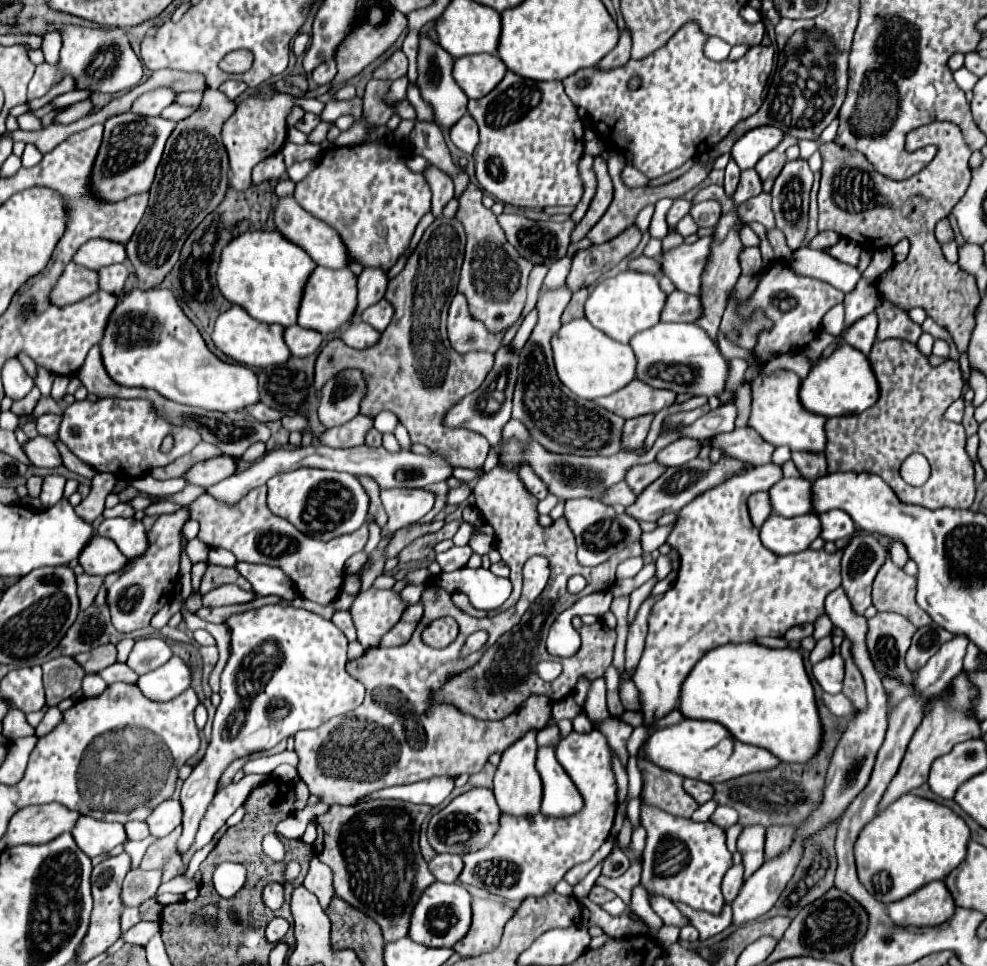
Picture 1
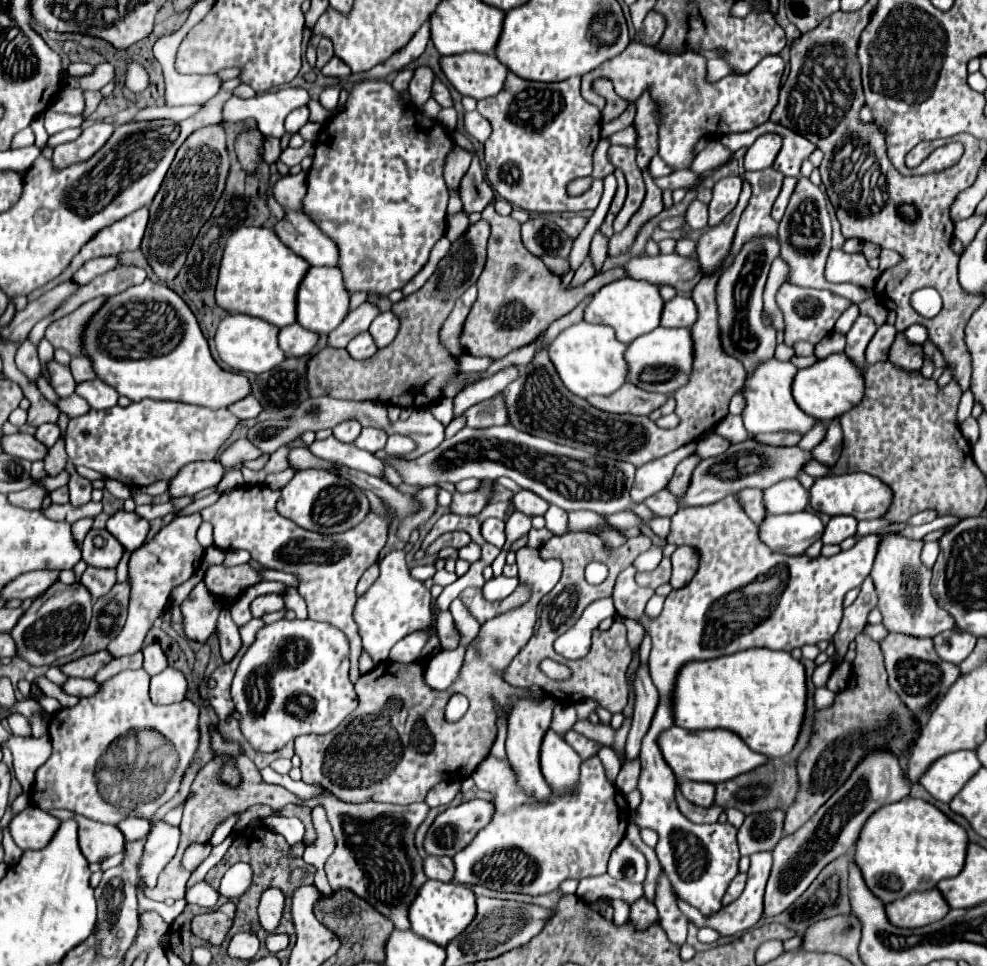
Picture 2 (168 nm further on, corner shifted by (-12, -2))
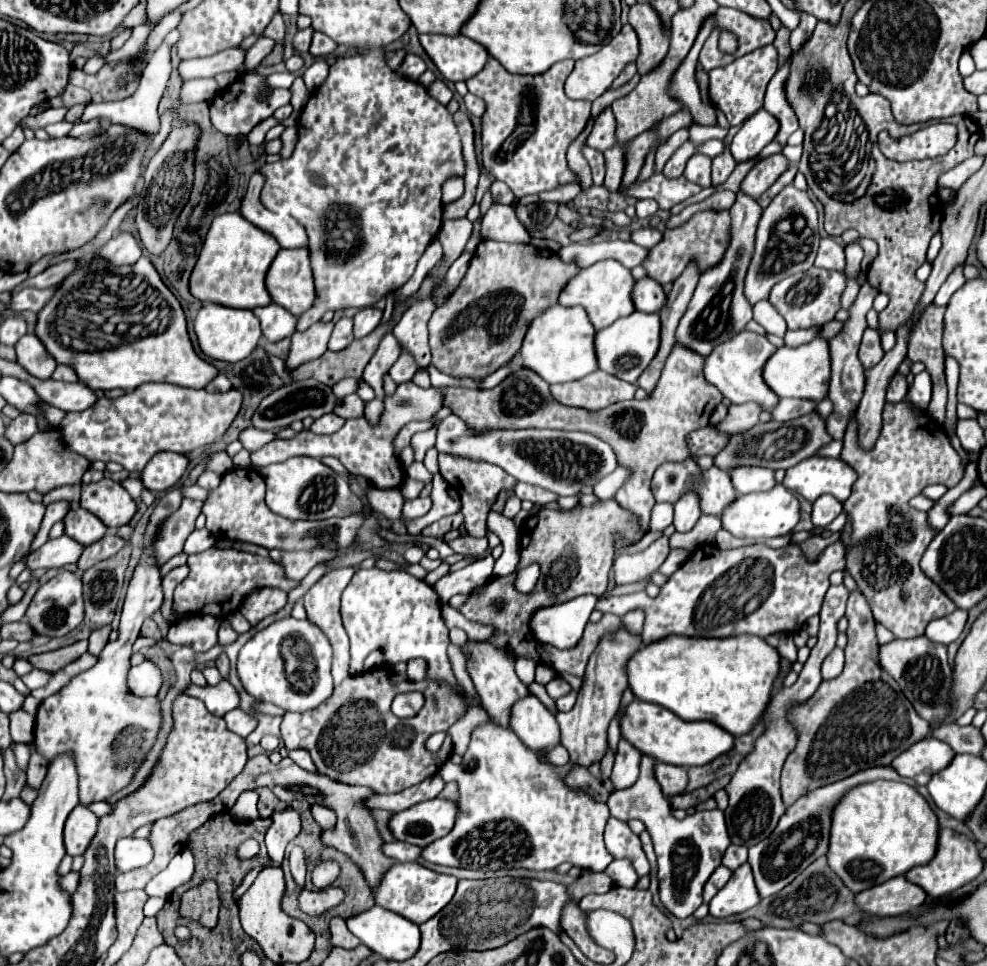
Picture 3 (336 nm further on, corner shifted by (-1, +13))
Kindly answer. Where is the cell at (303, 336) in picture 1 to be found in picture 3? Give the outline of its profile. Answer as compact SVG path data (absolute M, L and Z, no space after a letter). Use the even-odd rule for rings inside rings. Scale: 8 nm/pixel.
M277 303L257 307L257 309L253 309L253 313L259 317L261 331L271 343L291 337L297 331L297 319Z

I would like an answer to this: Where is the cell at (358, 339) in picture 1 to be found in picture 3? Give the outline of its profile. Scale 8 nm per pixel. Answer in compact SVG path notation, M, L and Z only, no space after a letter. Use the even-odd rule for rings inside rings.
M343 317L343 319L339 319L339 321L335 323L333 335L331 335L331 339L329 339L329 349L331 349L331 351L341 351L341 349L345 349L347 345L351 345L353 339L355 339L355 337L353 337L353 319Z

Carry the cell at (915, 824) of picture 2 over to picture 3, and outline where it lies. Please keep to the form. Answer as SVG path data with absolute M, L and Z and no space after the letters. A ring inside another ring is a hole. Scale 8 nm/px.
M873 781L851 789L851 793L847 793L847 797L843 797L843 801L839 801L839 805L835 807L827 859L831 869L843 879L843 883L853 893L859 893L879 883L885 883L897 875L905 875L907 869L929 863L937 853L937 837L939 819L929 807L929 803L913 787L893 781Z

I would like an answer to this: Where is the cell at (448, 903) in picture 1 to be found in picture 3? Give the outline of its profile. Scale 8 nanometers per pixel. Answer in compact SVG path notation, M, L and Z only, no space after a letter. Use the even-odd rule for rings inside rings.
M397 863L393 865L393 869L387 871L387 875L383 875L379 889L375 889L375 901L377 905L421 925L431 917L435 917L445 905L451 903L455 889L457 889L457 877L453 875L435 873L419 863Z

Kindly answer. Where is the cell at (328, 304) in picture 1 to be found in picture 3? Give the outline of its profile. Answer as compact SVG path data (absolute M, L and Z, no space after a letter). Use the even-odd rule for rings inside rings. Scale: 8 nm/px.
M281 249L269 267L267 289L275 303L295 317L315 303L315 279L309 249Z

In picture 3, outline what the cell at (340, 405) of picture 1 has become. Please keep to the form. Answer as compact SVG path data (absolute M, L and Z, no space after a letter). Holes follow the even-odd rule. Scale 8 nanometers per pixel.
M331 413L331 415L327 415L327 417L319 417L319 419L315 419L315 423L311 425L311 431L313 431L313 433L329 435L329 433L339 431L339 429L343 427L343 423L345 423L345 419L341 419L341 417L337 417L335 413Z

